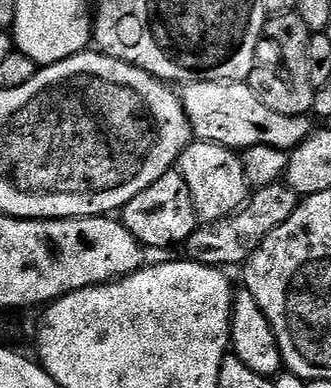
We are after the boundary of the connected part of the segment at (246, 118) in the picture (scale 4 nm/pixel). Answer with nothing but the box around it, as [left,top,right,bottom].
[179,80,314,152]

